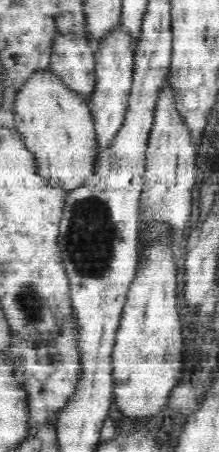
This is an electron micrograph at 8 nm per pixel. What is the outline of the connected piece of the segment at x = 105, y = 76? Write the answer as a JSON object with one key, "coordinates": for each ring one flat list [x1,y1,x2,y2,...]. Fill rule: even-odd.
{"coordinates":[[120,20,118,24,115,24,106,35,90,41,90,47,93,49,94,61,96,62,97,89,92,102,88,106,98,134,100,150,110,145,111,139,114,139,118,130,124,125,134,83,136,46,136,37,133,37,133,32,125,26,124,20]]}

